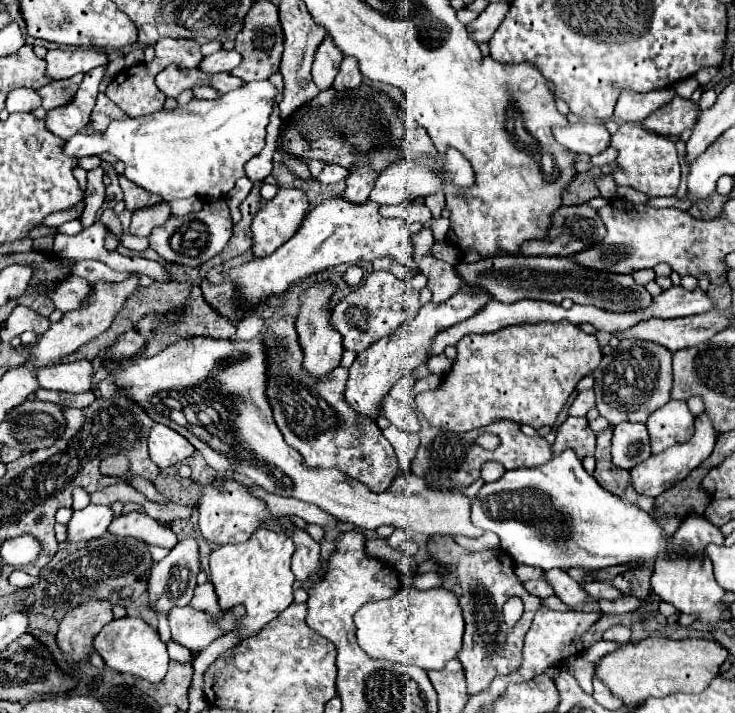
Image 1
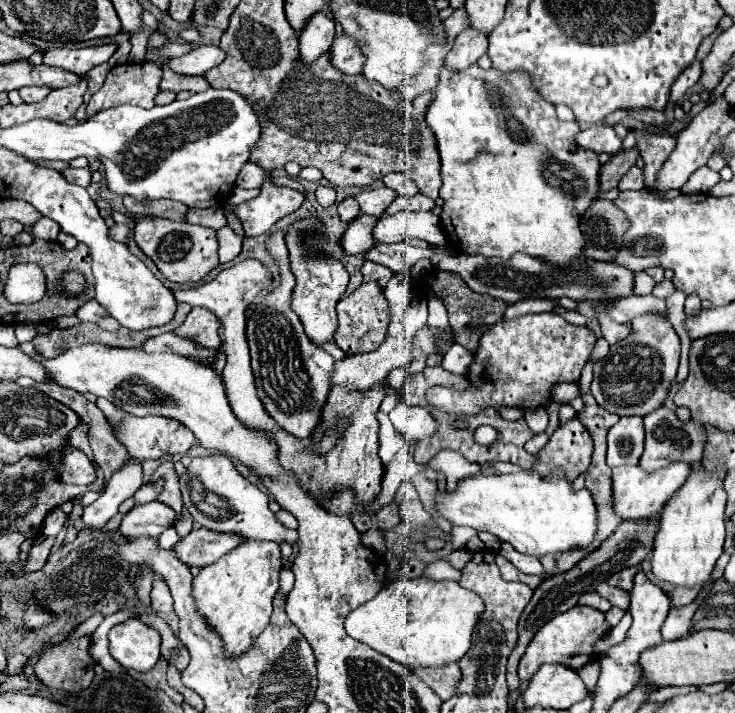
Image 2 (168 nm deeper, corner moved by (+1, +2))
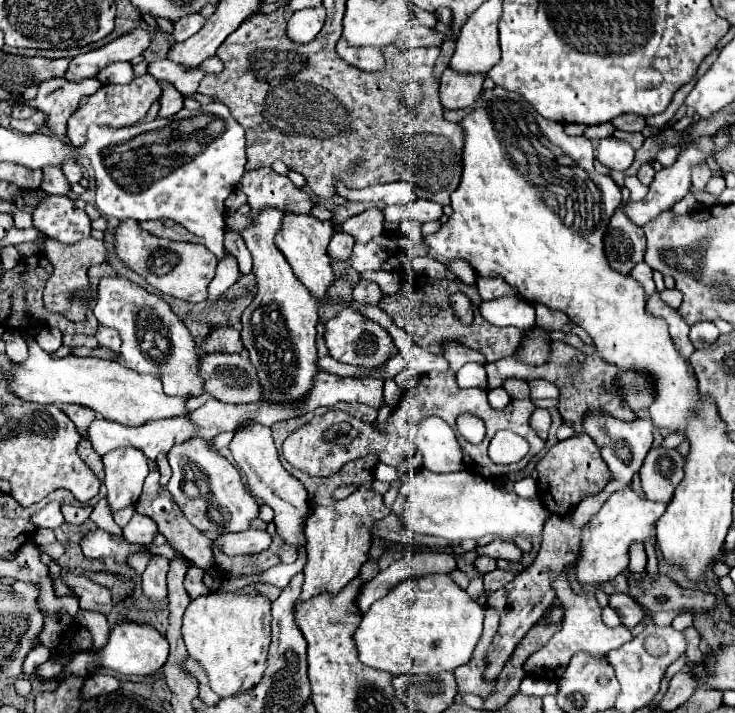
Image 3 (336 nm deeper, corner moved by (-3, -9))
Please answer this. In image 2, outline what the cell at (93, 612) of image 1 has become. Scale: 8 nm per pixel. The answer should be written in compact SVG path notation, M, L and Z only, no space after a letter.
M90 636L64 640L48 648L34 672L42 684L56 690L78 694L86 690L94 678L94 660L88 652Z

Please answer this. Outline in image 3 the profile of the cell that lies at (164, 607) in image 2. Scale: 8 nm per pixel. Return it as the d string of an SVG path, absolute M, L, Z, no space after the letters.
M156 557L148 563L148 567L142 575L142 591L156 605L168 597L168 585L166 585L168 563L170 561L166 557Z

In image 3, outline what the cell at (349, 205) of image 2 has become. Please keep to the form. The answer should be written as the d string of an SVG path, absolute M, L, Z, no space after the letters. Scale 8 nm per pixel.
M340 229L334 233L330 245L328 245L328 253L336 259L336 261L348 261L352 255L352 247L354 247L354 237L348 233L342 233Z

